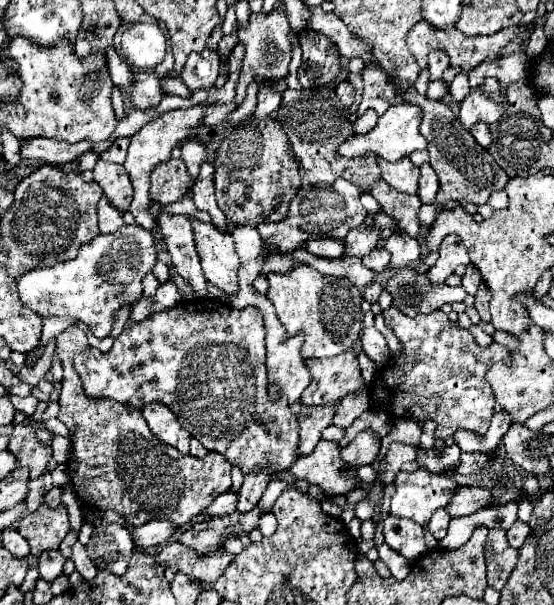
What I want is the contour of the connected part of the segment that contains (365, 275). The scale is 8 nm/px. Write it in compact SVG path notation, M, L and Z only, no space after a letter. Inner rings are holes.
M297 249L293 251L293 257L297 261L301 261L303 265L311 265L315 267L319 273L325 275L333 275L333 277L341 277L347 279L351 285L363 289L367 285L371 285L375 281L375 271L367 269L365 265L361 265L361 261L357 257L341 257L341 259L323 259L323 257L315 257L311 253L307 253L305 249Z

